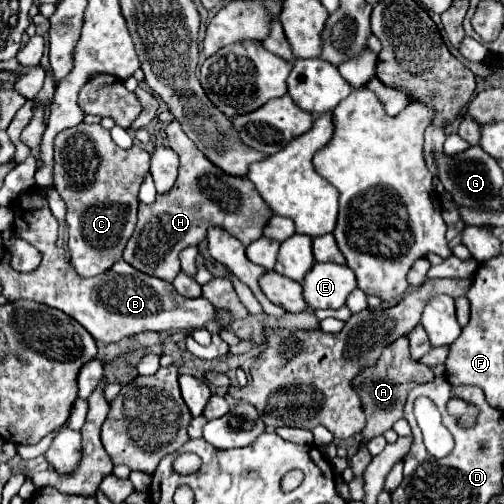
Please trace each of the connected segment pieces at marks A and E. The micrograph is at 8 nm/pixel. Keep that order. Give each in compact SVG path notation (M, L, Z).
M402 336L398 340L394 340L392 344L388 344L384 350L382 350L382 356L378 358L378 362L374 366L366 366L354 380L352 380L352 386L354 390L358 392L360 400L362 400L362 406L364 406L364 414L366 414L366 426L362 430L362 442L360 442L360 448L358 452L350 458L350 468L354 472L354 480L348 484L350 490L352 490L352 498L354 500L362 500L364 498L364 490L362 490L362 472L364 472L364 466L368 466L370 462L370 454L368 454L368 448L366 444L386 432L388 428L394 426L394 422L398 422L400 418L404 418L404 404L406 404L406 396L408 392L422 384L422 382L430 382L434 378L434 372L430 366L426 364L420 364L418 360L414 360L410 356L410 340L408 336Z
M314 264L302 280L302 296L312 310L340 308L356 288L356 276L348 266Z

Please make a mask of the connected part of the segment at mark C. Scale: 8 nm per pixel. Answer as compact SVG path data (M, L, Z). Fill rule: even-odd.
M78 124L74 128L62 130L54 140L54 188L60 192L66 202L66 224L68 224L68 250L70 262L82 278L92 278L104 274L112 268L114 262L122 258L124 246L132 236L136 224L136 208L138 208L138 188L140 174L146 174L150 168L150 154L132 146L130 150L120 150L110 136L110 130L100 124Z

